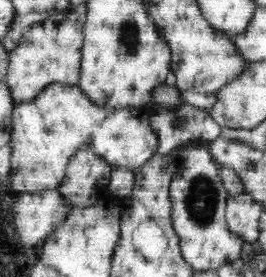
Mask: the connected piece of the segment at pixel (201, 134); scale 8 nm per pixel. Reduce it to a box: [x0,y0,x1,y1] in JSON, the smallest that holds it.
[151,102,221,154]

